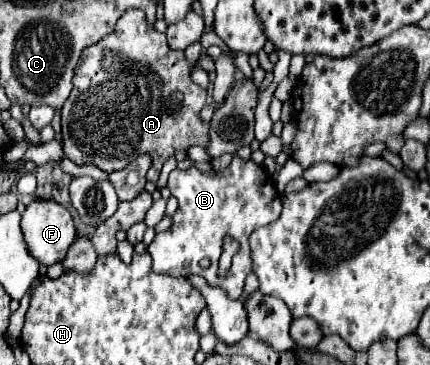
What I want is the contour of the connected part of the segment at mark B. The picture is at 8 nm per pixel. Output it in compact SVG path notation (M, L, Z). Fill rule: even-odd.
M235 155L231 165L225 171L219 171L215 177L203 175L197 167L191 167L187 171L175 169L169 175L167 187L179 201L179 209L173 215L171 231L155 235L153 243L147 247L153 259L153 273L169 277L201 275L209 285L225 289L231 299L239 299L245 287L245 277L251 271L249 235L257 227L265 227L277 221L281 213L281 197L277 195L271 177L261 165L243 161ZM225 235L231 235L241 245L241 249L233 257L229 273L225 277L219 277L217 261L221 255L221 239ZM205 261L209 261L209 267Z

